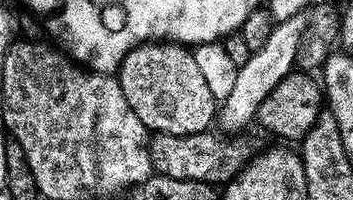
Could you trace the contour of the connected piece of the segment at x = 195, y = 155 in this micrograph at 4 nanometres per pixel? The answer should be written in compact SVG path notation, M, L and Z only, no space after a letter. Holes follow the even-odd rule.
M207 130L187 136L155 133L148 142L151 169L174 180L200 180L211 184L230 182L262 148L259 140L248 140L244 134L214 134ZM219 182L219 183L218 183Z

